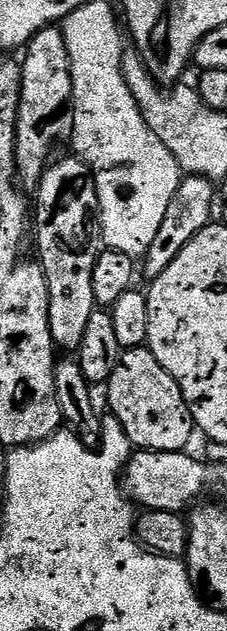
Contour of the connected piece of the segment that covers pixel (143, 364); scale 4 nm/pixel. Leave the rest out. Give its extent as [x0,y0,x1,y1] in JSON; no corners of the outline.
[107,348,196,452]

